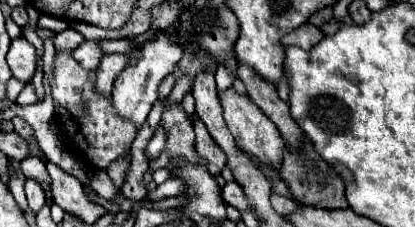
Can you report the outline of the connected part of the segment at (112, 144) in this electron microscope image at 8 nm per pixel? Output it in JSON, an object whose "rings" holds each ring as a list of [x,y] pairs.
{"rings":[[[58,52],[54,58],[54,78],[52,78],[52,94],[54,94],[54,112],[62,124],[62,130],[74,150],[88,160],[90,166],[98,170],[106,170],[110,162],[130,152],[130,144],[136,138],[138,130],[132,130],[128,122],[120,122],[116,118],[116,110],[112,110],[112,102],[94,90],[96,72],[82,70],[76,62],[72,62],[70,52]]]}

